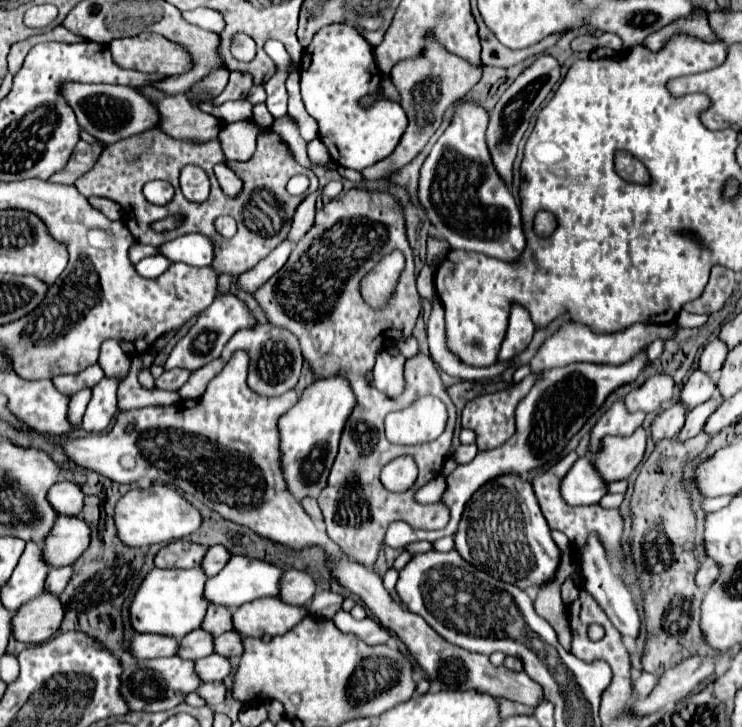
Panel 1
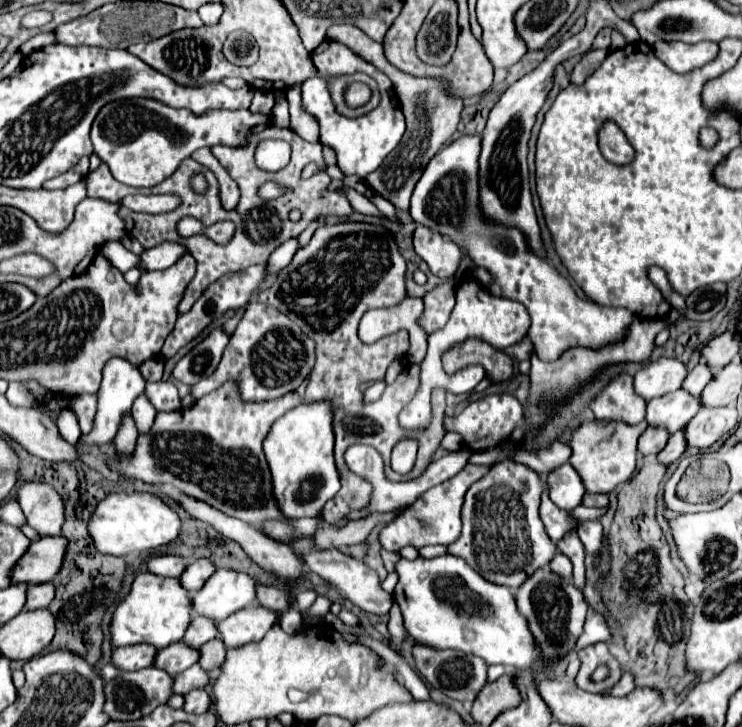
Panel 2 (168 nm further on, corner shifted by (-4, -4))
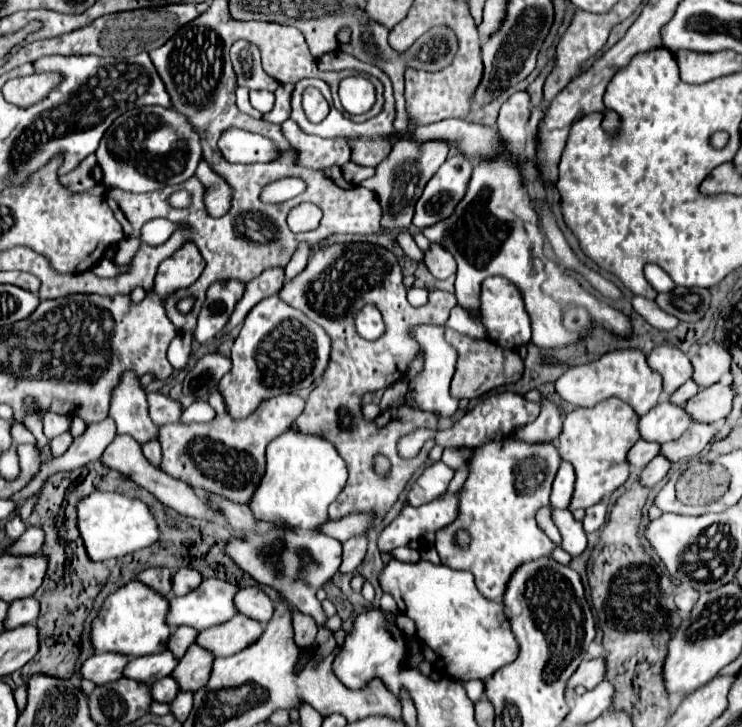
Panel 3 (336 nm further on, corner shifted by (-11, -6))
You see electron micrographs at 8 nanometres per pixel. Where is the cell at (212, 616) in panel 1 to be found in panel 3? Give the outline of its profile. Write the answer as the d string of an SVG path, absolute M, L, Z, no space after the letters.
M179 626L171 632L171 642L167 642L167 650L171 650L175 658L181 658L187 652L187 646L195 642L195 636L197 636L197 630L189 626Z

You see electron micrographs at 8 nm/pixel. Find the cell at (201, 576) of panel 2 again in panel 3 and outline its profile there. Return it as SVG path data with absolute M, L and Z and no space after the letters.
M179 568L171 582L173 582L173 594L175 596L183 596L191 590L195 590L195 586L199 586L199 582L203 580L203 576L197 572L197 570L191 570L191 568Z

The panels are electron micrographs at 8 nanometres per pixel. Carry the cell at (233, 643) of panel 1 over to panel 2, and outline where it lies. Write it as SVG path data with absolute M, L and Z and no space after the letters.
M214 638L210 640L208 644L200 646L200 666L210 672L212 676L218 674L220 666L224 664L224 656L226 656L226 648L224 648L224 642L220 638Z

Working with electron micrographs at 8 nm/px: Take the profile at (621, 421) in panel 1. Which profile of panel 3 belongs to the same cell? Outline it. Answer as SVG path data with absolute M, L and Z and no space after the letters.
M623 348L607 352L595 362L569 368L555 382L555 390L563 400L571 402L573 406L585 406L585 408L615 396L627 402L639 416L643 416L659 402L659 394L663 392L663 380L659 378L659 374L655 374L655 370L647 366L647 358L639 348Z

